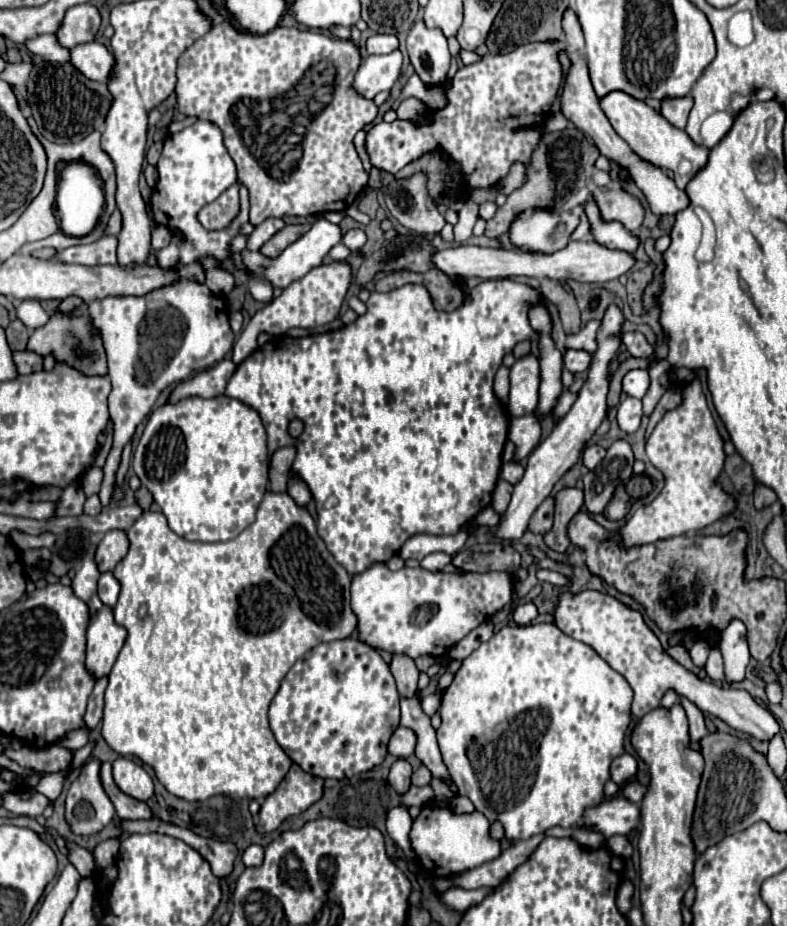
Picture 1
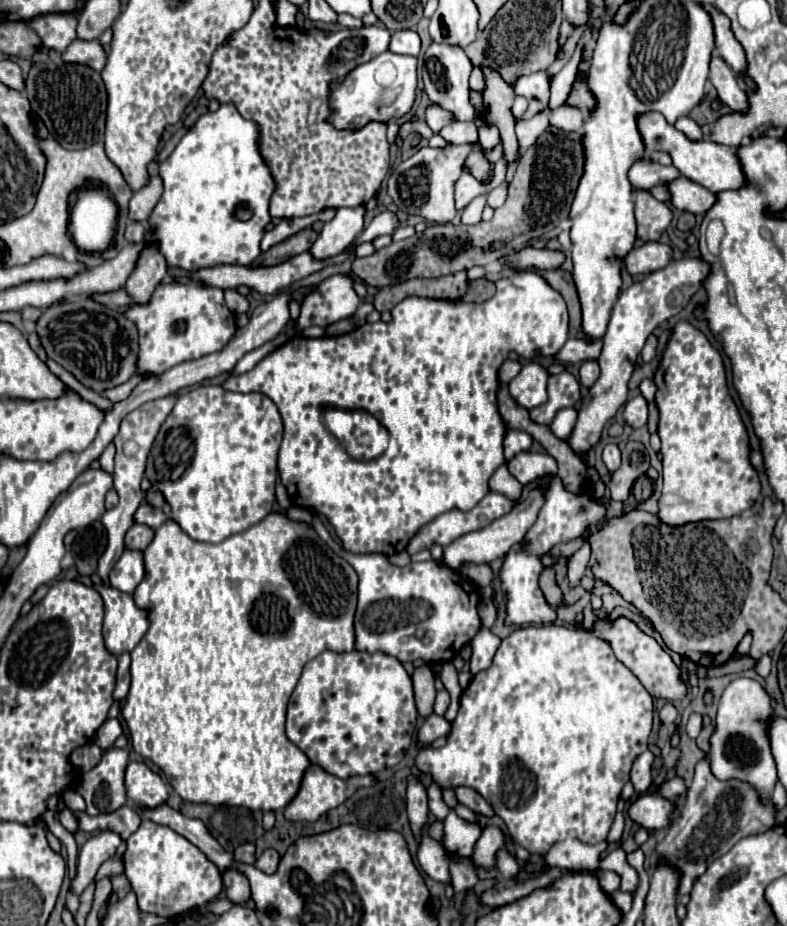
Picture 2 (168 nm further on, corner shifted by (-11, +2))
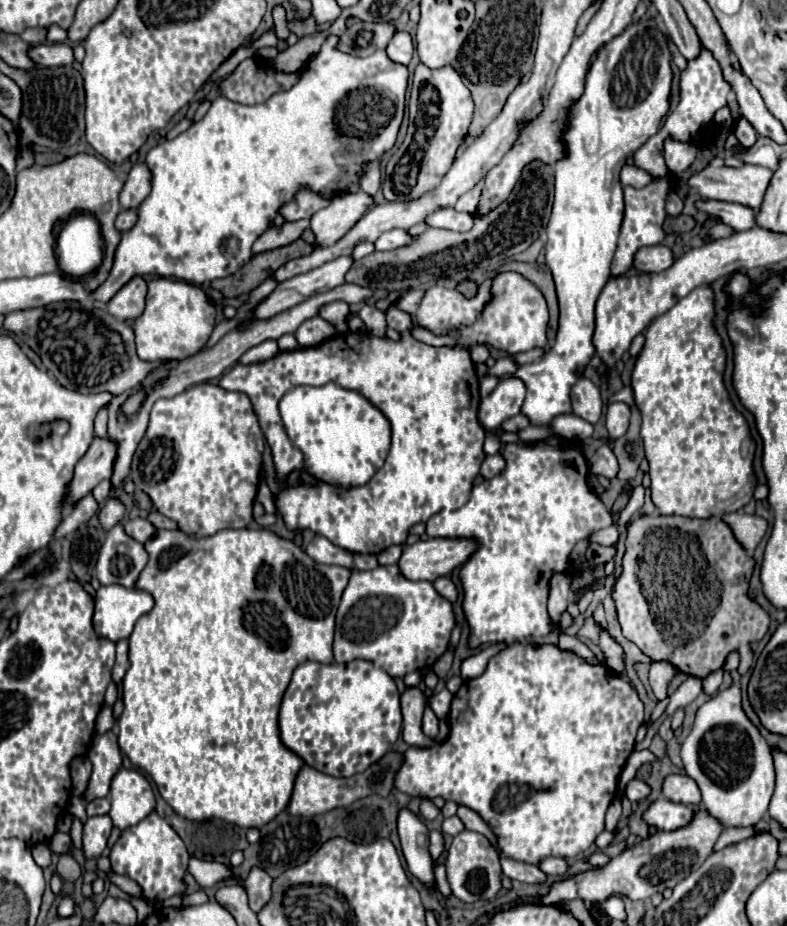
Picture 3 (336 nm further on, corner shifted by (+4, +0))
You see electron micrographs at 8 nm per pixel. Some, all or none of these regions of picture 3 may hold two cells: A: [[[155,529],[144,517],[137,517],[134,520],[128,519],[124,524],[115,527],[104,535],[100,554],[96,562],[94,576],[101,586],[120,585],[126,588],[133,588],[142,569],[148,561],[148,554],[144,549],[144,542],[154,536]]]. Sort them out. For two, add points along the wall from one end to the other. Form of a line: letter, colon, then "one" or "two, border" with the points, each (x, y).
A: two, border (123, 524), (123, 530), (143, 544)

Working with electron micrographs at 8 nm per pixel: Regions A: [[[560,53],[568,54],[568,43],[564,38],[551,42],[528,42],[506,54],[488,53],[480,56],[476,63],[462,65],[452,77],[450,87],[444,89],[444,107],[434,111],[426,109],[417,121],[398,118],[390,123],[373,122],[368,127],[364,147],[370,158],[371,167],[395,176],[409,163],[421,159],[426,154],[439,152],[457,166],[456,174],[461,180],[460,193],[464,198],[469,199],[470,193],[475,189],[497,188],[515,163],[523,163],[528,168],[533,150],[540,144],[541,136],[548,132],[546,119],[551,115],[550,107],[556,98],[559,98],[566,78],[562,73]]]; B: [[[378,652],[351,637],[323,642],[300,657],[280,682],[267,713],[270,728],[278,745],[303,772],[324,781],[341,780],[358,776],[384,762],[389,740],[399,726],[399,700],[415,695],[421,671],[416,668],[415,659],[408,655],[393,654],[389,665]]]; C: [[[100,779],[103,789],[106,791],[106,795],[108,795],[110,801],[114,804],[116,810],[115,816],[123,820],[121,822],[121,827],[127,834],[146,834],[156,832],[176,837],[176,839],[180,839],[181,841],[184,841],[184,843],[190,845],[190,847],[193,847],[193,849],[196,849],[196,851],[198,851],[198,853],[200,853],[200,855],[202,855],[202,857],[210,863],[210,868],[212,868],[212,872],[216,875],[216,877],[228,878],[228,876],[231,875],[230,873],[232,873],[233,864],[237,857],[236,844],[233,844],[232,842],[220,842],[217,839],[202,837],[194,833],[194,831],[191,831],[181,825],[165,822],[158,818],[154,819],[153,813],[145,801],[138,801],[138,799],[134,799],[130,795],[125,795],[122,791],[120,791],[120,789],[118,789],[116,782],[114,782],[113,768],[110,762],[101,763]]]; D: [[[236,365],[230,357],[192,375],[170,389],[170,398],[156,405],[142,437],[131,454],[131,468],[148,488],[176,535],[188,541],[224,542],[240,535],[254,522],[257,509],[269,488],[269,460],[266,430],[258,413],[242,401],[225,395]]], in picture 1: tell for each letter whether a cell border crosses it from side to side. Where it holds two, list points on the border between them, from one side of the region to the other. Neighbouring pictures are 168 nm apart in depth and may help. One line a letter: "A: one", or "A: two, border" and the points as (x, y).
A: one
B: two, border (389, 665), (389, 671), (393, 677), (397, 692), (401, 696)
C: two, border (152, 818), (137, 819), (123, 820)
D: two, border (224, 394), (222, 393), (210, 398), (190, 395), (174, 403), (165, 401)

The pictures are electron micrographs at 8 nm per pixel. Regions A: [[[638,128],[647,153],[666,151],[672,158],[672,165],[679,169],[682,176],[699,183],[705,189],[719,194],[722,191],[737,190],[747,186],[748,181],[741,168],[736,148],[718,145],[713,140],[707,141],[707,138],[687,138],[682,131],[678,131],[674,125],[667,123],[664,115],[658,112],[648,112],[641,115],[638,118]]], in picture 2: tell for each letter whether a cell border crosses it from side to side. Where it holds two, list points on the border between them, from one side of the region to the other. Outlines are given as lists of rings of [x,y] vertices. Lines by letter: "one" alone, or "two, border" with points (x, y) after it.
A: one

